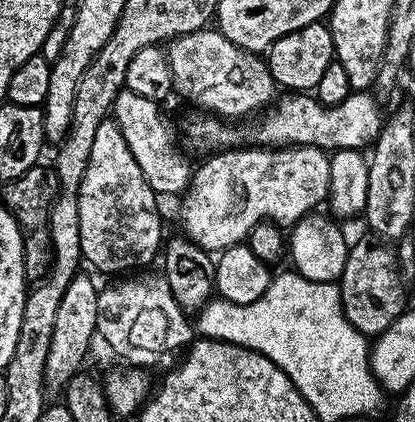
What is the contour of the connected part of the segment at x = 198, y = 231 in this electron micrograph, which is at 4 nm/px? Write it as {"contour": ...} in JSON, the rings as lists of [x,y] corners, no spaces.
{"contour":[[[288,145],[276,149],[262,149],[260,146],[250,146],[250,151],[241,149],[221,149],[213,155],[201,168],[194,170],[191,182],[184,192],[181,203],[181,227],[186,239],[197,243],[203,250],[210,253],[220,253],[227,247],[237,243],[245,243],[251,229],[263,222],[278,225],[292,225],[300,221],[304,215],[326,202],[329,198],[331,185],[331,165],[322,161],[317,171],[313,171],[313,162],[323,155],[319,147],[290,147]]]}

